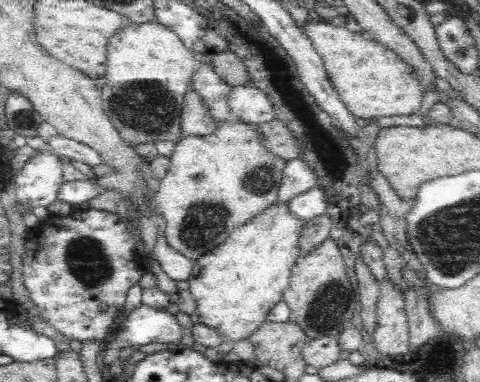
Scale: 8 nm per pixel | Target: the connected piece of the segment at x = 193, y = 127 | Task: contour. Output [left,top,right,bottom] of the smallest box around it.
[175,89,216,145]

